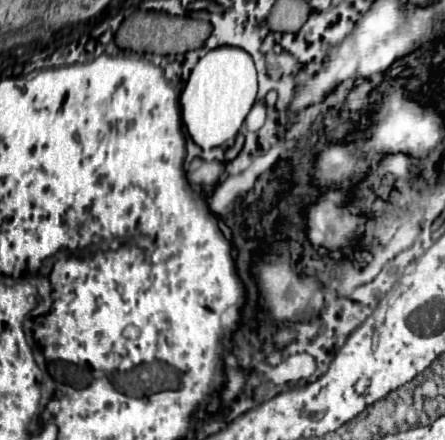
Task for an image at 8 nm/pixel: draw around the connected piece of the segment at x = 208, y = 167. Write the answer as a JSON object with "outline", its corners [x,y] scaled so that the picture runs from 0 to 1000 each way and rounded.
{"outline":[[[456,368],[443,382],[429,382],[420,400],[429,405],[429,418],[470,418],[483,423],[506,391],[506,368]]]}

